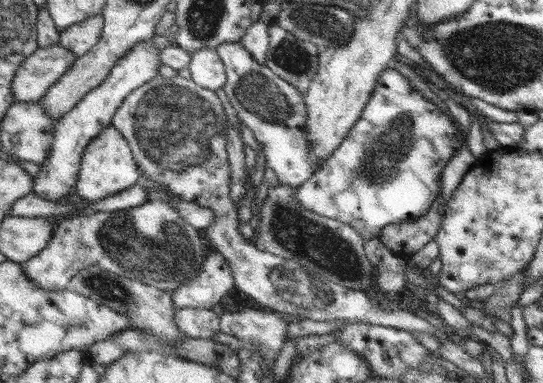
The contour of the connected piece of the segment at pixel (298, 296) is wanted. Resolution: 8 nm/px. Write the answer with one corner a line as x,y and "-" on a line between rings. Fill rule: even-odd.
158,75
157,78
143,84
131,92
122,103
113,117
113,127
117,128
122,136
129,141
134,158
142,170
142,175
165,186
170,194
182,197
188,202
195,202
203,207
208,207
216,213
213,225
206,228
207,240
212,251
222,254
230,263
232,274
235,278
235,288
250,296
263,308
277,312
288,313
294,320
351,320
356,323
376,324
400,328
408,332
422,332
436,337
440,335
431,318
424,315
411,313
403,305
395,311
384,308
382,303
373,302
366,296
366,291
354,290
342,286
333,280
326,279
321,274
304,268
294,260
276,256
267,251
258,249
253,242
247,240
239,231
238,207
231,195
231,162
227,151
225,135
228,120
224,106
214,90
196,84
192,78
182,78
176,75
170,79

